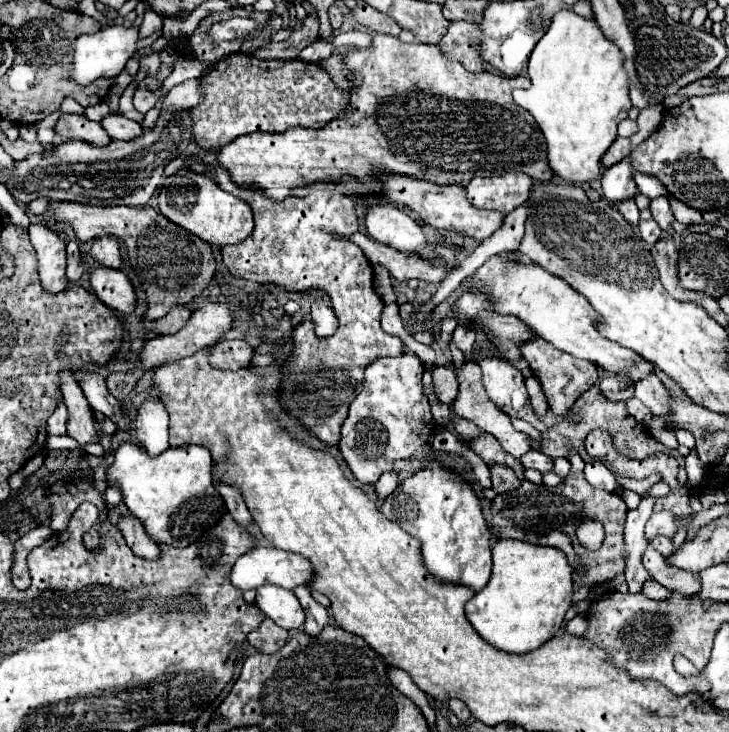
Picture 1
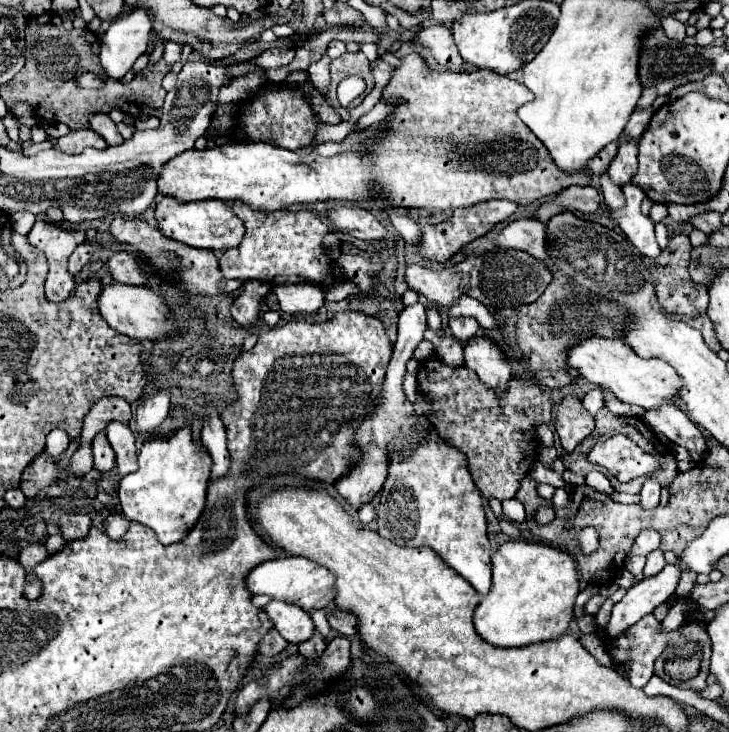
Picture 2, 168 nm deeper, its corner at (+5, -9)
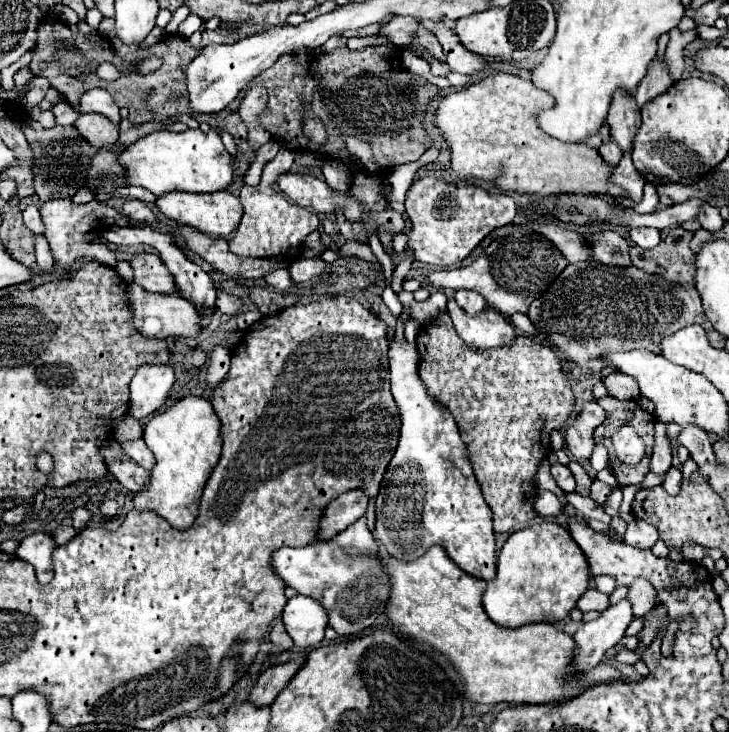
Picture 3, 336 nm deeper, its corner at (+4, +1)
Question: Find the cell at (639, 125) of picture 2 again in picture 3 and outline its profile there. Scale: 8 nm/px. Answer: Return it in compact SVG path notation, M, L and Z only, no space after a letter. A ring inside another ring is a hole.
M653 60L647 76L641 80L641 86L635 90L633 98L639 104L639 108L643 108L643 104L647 104L647 100L653 100L655 96L663 94L671 84L673 82L671 82L671 76L669 76L665 64Z

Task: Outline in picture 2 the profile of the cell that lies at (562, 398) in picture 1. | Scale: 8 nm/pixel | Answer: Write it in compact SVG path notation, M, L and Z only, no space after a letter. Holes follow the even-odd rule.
M574 396L564 398L556 406L556 432L564 452L572 452L594 430L594 416Z

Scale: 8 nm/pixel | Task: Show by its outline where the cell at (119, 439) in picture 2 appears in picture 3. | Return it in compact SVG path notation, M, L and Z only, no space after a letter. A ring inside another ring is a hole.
M139 438L139 440L123 440L121 448L131 460L143 460L145 470L149 470L153 466L153 452L149 452L143 438Z

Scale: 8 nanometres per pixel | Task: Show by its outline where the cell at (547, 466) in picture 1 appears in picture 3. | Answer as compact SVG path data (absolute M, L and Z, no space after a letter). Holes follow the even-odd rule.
M555 462L551 464L551 474L563 492L575 492L575 478L567 466Z

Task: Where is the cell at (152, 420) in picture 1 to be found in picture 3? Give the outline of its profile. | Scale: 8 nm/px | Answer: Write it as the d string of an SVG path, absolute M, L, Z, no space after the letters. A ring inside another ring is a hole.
M169 364L141 366L141 370L137 370L131 380L131 400L129 400L131 414L137 416L139 420L161 410L167 402L173 382L175 376Z

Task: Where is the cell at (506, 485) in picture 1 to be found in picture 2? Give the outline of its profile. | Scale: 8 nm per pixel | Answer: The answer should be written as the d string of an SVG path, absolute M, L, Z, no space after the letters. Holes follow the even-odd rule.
M434 354L418 364L418 392L430 402L428 420L460 452L468 456L470 472L480 494L490 500L514 498L522 478L536 462L542 442L536 428L550 424L554 400L538 382L510 378L504 396L496 396L490 386L480 382L478 374L466 366L444 366Z

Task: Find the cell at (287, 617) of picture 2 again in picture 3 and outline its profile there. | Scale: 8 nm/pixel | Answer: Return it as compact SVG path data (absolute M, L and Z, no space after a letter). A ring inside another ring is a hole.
M301 594L287 600L283 610L283 624L299 648L317 646L323 640L323 632L327 626L325 608L311 598Z

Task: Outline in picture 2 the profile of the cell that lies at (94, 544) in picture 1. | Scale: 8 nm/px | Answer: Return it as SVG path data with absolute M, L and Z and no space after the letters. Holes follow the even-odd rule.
M64 514L60 518L60 528L62 528L62 538L66 542L84 538L90 530L90 518L84 514Z

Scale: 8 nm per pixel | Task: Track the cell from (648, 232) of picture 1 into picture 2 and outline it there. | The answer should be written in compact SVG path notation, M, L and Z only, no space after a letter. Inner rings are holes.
M620 212L612 214L610 218L618 222L620 230L626 234L626 238L648 258L656 258L660 254L660 248L654 240L654 222L650 216L644 216L642 212Z

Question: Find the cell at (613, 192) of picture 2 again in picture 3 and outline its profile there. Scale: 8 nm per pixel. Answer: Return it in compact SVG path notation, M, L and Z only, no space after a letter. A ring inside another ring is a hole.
M613 140L609 142L609 144L603 144L601 148L599 148L599 154L601 154L601 158L611 166L611 168L615 168L617 164L619 164L619 160L621 160L621 150L617 148L617 144L613 144Z

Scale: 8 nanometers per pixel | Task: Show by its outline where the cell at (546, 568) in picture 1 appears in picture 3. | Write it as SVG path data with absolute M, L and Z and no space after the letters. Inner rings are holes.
M541 518L527 528L513 532L497 558L497 576L483 594L487 616L505 628L519 628L531 622L563 620L589 586L589 566L569 530L553 520Z

